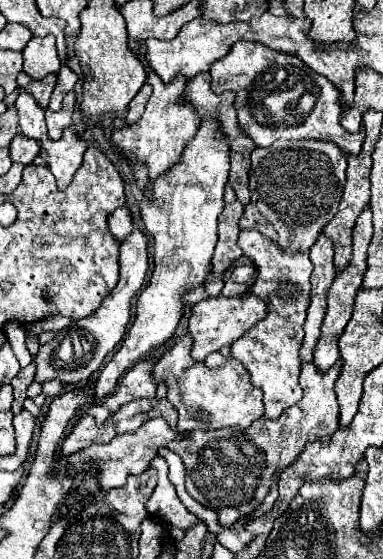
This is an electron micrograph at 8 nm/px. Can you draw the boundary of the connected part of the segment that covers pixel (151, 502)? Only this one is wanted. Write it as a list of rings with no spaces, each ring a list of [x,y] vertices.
[[[156,457],[156,459],[152,459],[150,467],[158,471],[158,485],[152,493],[152,497],[146,501],[146,511],[152,517],[160,517],[160,519],[168,521],[170,525],[180,527],[184,531],[188,531],[190,527],[202,523],[196,515],[188,513],[182,507],[182,503],[176,495],[176,489],[168,481],[168,463],[162,457]]]

